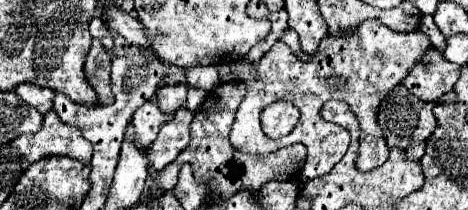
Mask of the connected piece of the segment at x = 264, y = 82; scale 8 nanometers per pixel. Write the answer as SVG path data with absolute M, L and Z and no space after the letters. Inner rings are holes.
M378 19L362 21L356 29L326 35L320 41L318 51L312 55L310 61L300 61L286 43L274 43L274 47L254 65L244 65L236 61L234 65L220 65L220 77L224 73L236 73L236 81L240 79L246 85L246 95L236 111L236 119L230 131L230 143L240 153L250 155L264 155L272 153L292 143L300 142L307 149L302 181L310 181L316 177L326 175L340 157L344 157L350 144L350 134L342 127L328 123L320 117L320 109L328 99L340 99L350 105L352 113L360 123L360 149L358 149L358 169L370 171L380 167L388 159L388 149L382 139L380 127L376 123L376 109L386 97L390 89L394 89L402 79L408 75L412 65L420 59L420 55L430 47L428 37L420 31L410 33L396 33L382 25ZM342 75L346 85L332 91L326 83L326 77ZM276 99L290 99L300 111L300 117L292 133L280 139L268 139L260 129L260 111Z

